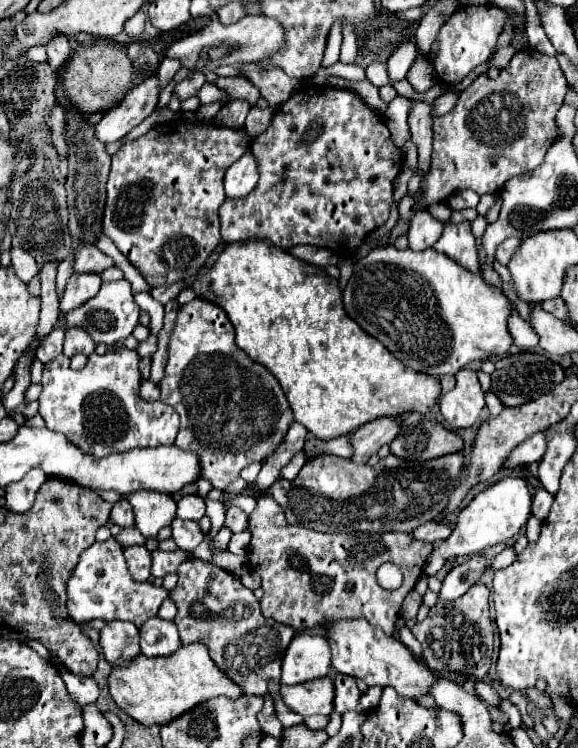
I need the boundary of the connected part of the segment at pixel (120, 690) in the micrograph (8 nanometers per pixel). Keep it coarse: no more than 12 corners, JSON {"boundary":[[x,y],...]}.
{"boundary":[[205,644],[113,668],[109,692],[143,726],[243,696]]}

